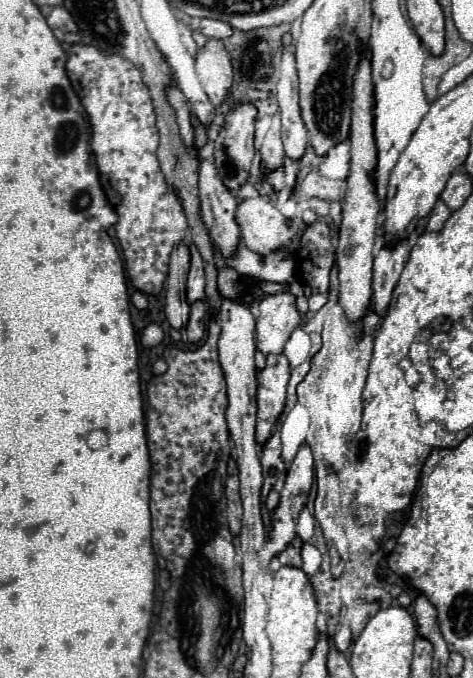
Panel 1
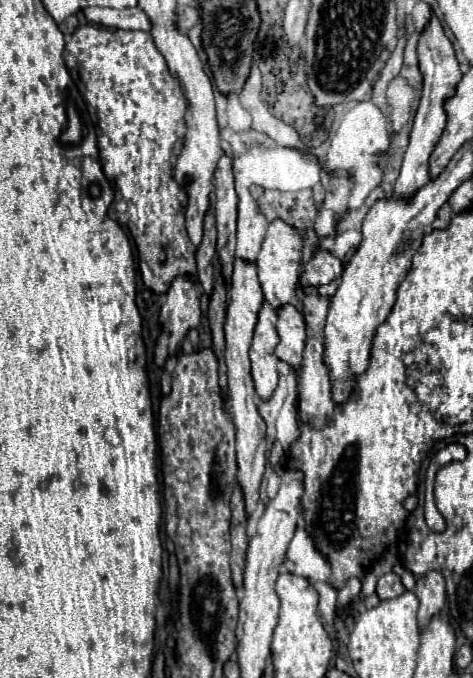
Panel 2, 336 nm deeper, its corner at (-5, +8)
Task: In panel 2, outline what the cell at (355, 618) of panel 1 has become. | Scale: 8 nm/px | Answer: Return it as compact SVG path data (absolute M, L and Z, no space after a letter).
M386 573L378 579L378 585L376 585L376 593L380 599L392 599L392 597L398 597L400 593L404 593L404 585L400 581L400 577L396 573Z

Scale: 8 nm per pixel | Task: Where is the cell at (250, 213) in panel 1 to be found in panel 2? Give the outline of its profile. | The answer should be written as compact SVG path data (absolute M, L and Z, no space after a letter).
M280 219L272 221L268 231L266 231L264 245L260 249L260 257L258 257L256 265L258 265L258 279L260 279L260 285L262 285L264 297L274 309L280 309L286 303L292 303L292 299L296 295L298 277L300 277L300 259L302 259L300 231L286 225Z

